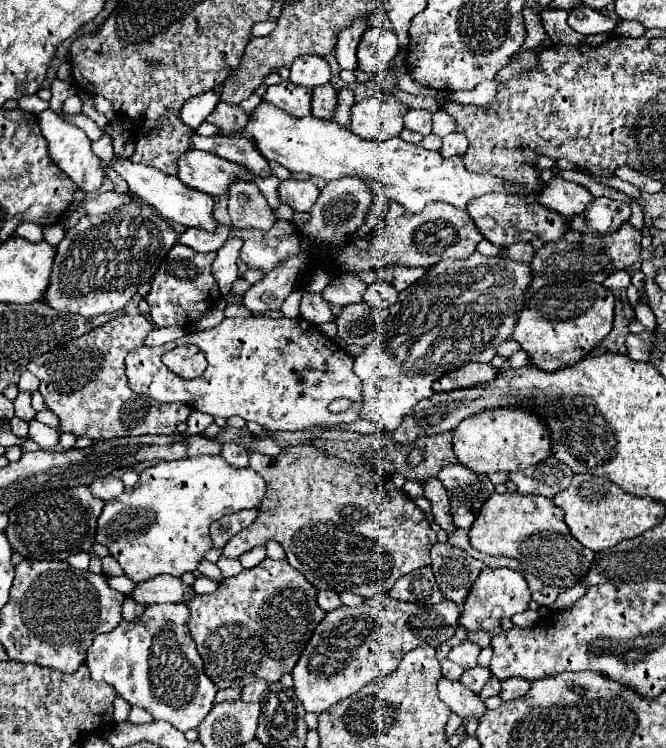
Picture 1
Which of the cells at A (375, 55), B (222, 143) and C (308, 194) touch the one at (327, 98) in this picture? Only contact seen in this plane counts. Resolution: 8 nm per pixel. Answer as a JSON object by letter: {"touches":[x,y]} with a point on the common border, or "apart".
{"A":"apart","B":"apart","C":"apart"}

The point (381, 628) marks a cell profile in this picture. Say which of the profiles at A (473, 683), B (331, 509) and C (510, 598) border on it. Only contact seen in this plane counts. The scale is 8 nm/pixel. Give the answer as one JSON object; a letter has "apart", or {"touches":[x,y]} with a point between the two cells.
{"A":"apart","B":{"touches":[373,596]},"C":{"touches":[459,615]}}

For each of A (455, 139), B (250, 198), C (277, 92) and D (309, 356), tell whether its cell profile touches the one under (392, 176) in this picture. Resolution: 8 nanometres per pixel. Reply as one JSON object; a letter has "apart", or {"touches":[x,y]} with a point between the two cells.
{"A":{"touches":[449,157]},"B":"apart","C":{"touches":[284,111]},"D":"apart"}

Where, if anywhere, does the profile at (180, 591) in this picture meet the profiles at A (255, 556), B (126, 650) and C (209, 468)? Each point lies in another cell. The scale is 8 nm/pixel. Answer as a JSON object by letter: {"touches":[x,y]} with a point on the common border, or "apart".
{"A":"apart","B":{"touches":[166,602]},"C":{"touches":[159,575]}}

